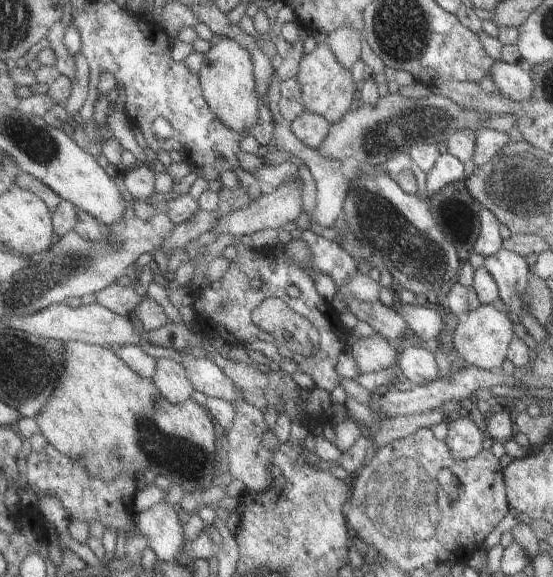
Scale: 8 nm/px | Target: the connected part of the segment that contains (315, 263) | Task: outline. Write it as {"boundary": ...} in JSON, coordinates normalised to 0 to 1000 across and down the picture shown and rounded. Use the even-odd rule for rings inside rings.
{"boundary":[[[562,399],[548,400],[544,414],[557,425],[564,442],[557,463],[579,466],[582,473],[604,480],[608,489],[618,490],[629,477],[649,473],[640,449],[606,418],[586,414]]]}

